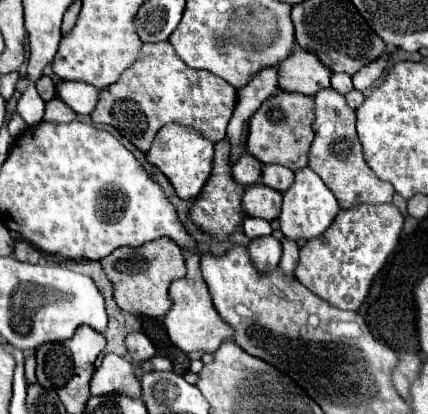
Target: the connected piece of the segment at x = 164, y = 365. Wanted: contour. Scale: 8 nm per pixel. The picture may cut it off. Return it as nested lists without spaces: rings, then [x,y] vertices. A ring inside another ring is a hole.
[[[154,356],[154,358],[146,360],[146,362],[142,362],[140,368],[142,368],[144,372],[150,372],[150,370],[172,370],[172,364],[170,364],[170,360],[164,358],[164,356]]]

